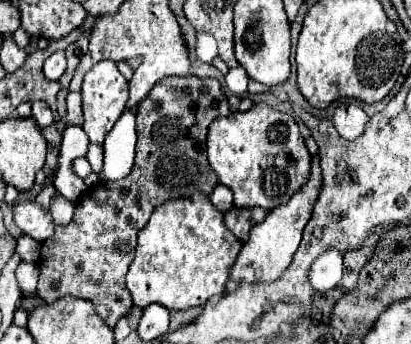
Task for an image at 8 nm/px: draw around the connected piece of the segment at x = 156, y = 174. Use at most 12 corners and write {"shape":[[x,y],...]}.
{"shape":[[165,77],[137,107],[137,155],[43,241],[37,295],[109,327],[155,207],[213,193],[219,81]]}

